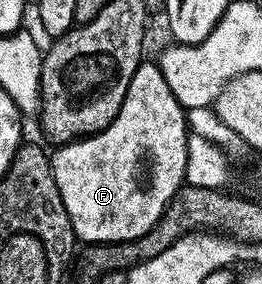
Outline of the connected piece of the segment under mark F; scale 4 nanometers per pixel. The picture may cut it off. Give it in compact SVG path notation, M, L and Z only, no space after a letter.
M150 60L143 61L142 65L136 68L136 72L128 84L128 92L124 96L124 104L120 104L120 112L112 120L112 124L108 124L108 128L104 128L99 134L92 134L88 138L80 138L73 142L59 145L56 149L58 151L53 151L50 159L52 172L56 180L56 188L60 188L60 200L64 200L64 208L72 220L75 239L82 244L132 241L149 232L160 220L167 204L172 200L173 194L184 185L186 161L188 160L187 137L186 111L182 109L182 105L178 103L176 96L172 96L172 88L168 88L168 84L164 80L161 65L154 63L153 66Z

